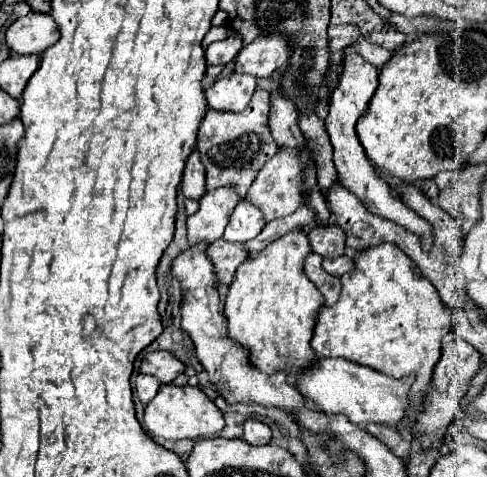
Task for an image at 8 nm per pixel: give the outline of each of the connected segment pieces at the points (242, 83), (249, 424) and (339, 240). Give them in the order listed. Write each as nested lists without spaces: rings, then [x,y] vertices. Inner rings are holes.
[[[232,74],[218,78],[212,86],[204,90],[208,106],[212,110],[230,110],[240,112],[248,106],[256,90],[256,78],[248,74]]]
[[[248,418],[244,422],[244,440],[248,444],[262,446],[262,444],[268,444],[270,438],[272,438],[272,432],[270,432],[270,428],[264,422],[260,422],[256,418]]]
[[[320,224],[314,226],[308,232],[308,240],[310,240],[312,252],[320,254],[322,258],[342,256],[346,250],[346,234],[336,224],[328,224],[326,228],[320,228]]]

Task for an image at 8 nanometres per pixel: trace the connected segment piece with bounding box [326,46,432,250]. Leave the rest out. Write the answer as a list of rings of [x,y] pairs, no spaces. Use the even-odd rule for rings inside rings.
[[[348,46],[344,50],[344,72],[340,76],[338,88],[330,94],[330,106],[328,106],[328,116],[326,116],[326,132],[334,146],[334,166],[338,172],[338,180],[342,182],[342,186],[346,190],[350,190],[352,194],[356,194],[358,200],[362,200],[362,204],[364,204],[364,208],[368,208],[368,212],[372,212],[380,218],[392,220],[392,222],[400,224],[402,228],[414,232],[416,236],[420,236],[422,248],[430,250],[432,248],[430,224],[422,216],[412,212],[412,208],[408,208],[404,204],[404,200],[400,200],[400,196],[392,194],[390,184],[384,178],[380,178],[374,164],[366,158],[366,152],[356,134],[356,122],[358,122],[358,118],[362,118],[368,112],[368,100],[372,98],[376,88],[378,88],[376,68],[372,64],[368,64],[354,48]]]

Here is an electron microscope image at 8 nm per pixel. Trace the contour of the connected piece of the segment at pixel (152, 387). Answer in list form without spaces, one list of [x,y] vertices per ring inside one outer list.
[[[138,374],[138,378],[136,378],[136,392],[138,392],[140,402],[142,402],[142,404],[148,404],[148,402],[156,396],[156,392],[158,392],[160,386],[162,386],[162,382],[156,380],[154,376]]]

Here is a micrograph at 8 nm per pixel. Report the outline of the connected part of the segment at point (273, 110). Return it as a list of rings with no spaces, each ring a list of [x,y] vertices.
[[[280,90],[270,94],[270,132],[280,148],[300,148],[304,134],[298,128],[296,106],[288,104]]]

